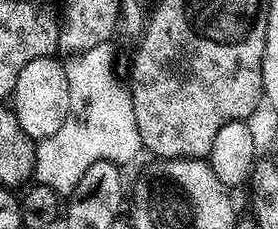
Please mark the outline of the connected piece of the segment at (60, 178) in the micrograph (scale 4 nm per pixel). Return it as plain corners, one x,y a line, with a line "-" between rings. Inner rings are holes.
110,43
93,46
93,50
78,53
75,60
66,61
69,82
69,114
61,128
52,137
38,141
35,149
34,179
40,184
49,186
60,198
70,197
75,191
77,182
81,182
81,174
93,166
93,162
114,160
124,162
131,160
141,152
143,143
141,134
137,134
137,118
133,118
133,102
128,85
115,77
115,52

